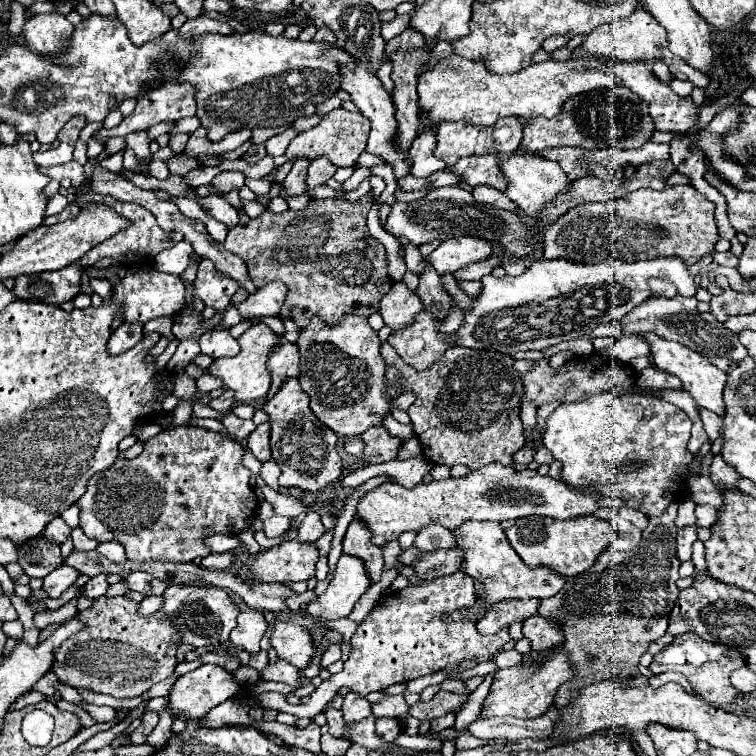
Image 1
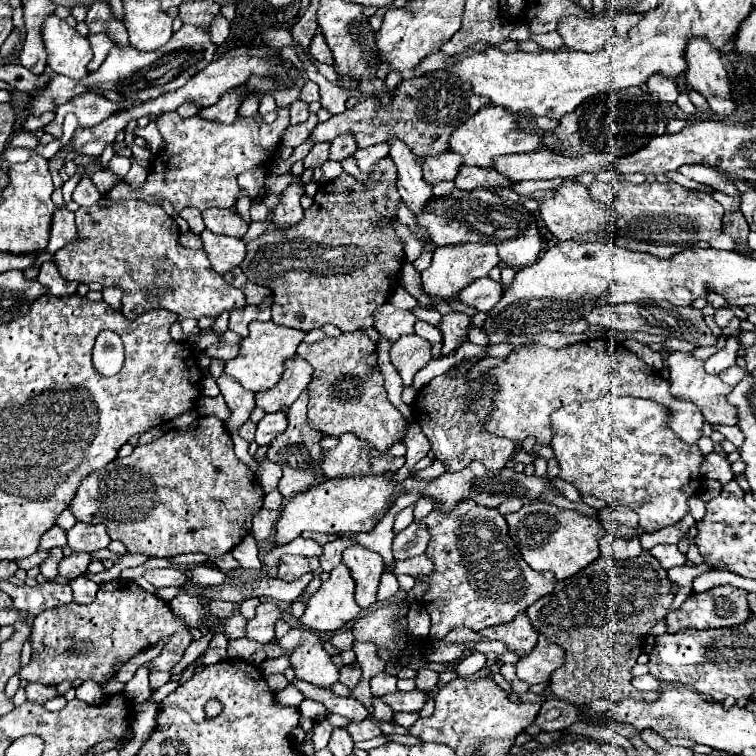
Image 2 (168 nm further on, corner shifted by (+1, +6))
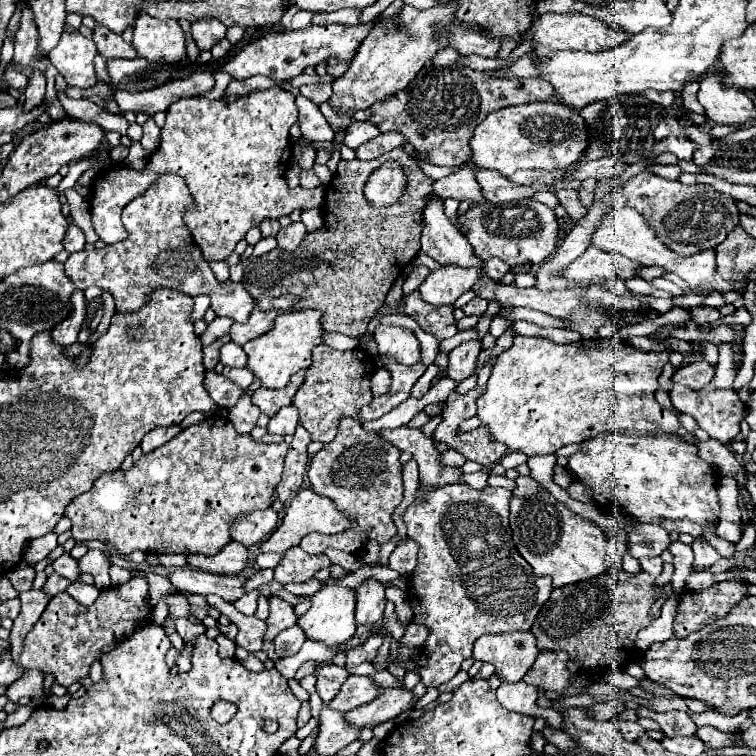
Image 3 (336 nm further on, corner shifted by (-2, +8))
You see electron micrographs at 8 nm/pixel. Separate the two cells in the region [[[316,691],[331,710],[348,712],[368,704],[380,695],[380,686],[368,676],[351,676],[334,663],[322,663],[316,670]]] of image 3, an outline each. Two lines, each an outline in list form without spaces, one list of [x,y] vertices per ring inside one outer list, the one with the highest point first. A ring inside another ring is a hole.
[[[322,663],[316,670],[316,691],[321,696],[324,703],[330,703],[337,696],[341,685],[347,681],[349,671],[334,663]]]
[[[349,675],[335,699],[330,703],[330,707],[331,710],[345,713],[368,704],[378,695],[380,695],[380,686],[371,677]]]

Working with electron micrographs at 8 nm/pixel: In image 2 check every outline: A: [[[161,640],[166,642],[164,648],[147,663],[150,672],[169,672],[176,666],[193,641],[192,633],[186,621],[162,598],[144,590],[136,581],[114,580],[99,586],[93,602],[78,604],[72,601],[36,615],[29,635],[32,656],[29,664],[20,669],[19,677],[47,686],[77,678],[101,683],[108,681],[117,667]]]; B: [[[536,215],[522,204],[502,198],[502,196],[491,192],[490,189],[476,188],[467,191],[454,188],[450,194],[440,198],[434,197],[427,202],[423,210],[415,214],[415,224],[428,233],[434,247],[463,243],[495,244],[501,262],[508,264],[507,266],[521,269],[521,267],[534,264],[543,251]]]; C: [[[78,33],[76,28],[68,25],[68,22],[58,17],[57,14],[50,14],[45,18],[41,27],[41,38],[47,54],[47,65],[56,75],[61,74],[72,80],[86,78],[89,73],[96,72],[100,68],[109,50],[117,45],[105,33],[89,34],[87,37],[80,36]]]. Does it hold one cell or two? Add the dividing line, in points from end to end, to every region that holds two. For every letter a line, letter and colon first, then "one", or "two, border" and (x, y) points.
A: one
B: one
C: two, border (87, 37), (92, 53), (86, 65), (89, 72)

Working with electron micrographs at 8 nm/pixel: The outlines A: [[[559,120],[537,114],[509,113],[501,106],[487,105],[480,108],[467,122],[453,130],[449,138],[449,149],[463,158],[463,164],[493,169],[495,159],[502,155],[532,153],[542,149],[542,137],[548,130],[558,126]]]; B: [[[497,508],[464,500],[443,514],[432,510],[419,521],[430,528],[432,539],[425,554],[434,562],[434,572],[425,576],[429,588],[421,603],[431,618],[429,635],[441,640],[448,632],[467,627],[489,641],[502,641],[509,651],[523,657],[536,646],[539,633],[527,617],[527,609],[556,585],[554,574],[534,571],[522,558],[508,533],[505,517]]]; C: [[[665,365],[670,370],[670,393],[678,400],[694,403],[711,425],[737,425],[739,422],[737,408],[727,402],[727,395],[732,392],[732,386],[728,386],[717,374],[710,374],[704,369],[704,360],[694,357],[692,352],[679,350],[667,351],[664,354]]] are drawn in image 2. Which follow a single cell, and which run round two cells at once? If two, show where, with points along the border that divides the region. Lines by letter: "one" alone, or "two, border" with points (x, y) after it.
A: one
B: two, border (524, 611), (520, 610), (509, 621), (495, 623), (479, 631)
C: one

